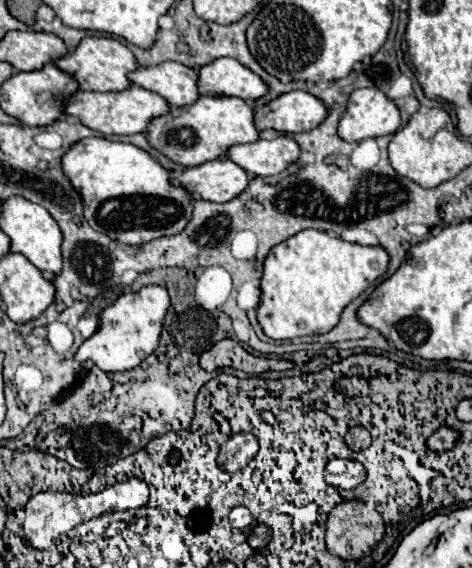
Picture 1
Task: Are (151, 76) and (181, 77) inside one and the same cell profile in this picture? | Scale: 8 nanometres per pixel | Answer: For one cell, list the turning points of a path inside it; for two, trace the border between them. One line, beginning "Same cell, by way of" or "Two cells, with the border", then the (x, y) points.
Same cell, by way of (170, 71)

